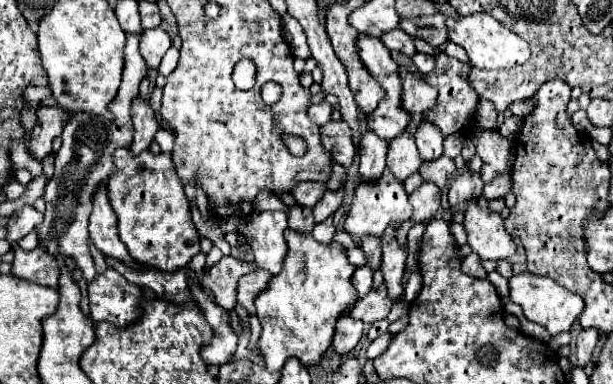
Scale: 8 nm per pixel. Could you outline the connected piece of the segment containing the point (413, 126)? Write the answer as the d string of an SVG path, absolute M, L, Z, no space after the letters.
M405 69L399 71L399 77L401 77L401 109L405 109L411 115L405 131L413 135L417 131L417 125L421 125L423 121L423 113L433 109L437 101L437 89L427 85L425 79L407 73Z

